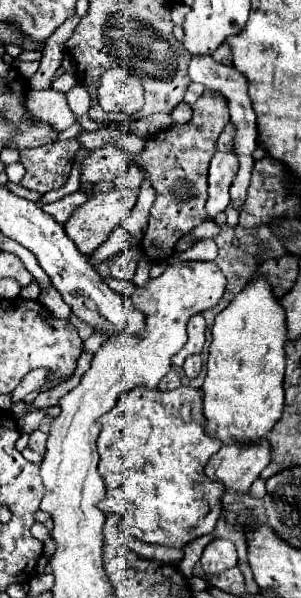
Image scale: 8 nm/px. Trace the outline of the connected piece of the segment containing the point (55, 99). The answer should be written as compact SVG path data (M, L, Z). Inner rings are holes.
M28 90L24 100L26 112L32 114L32 120L50 124L56 132L68 130L74 124L74 114L66 104L66 94L48 90Z

